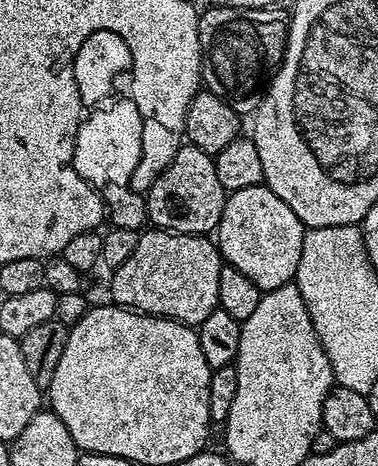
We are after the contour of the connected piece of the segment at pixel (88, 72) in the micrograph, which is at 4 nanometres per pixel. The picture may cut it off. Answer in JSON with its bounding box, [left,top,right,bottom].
[68,25,148,193]

